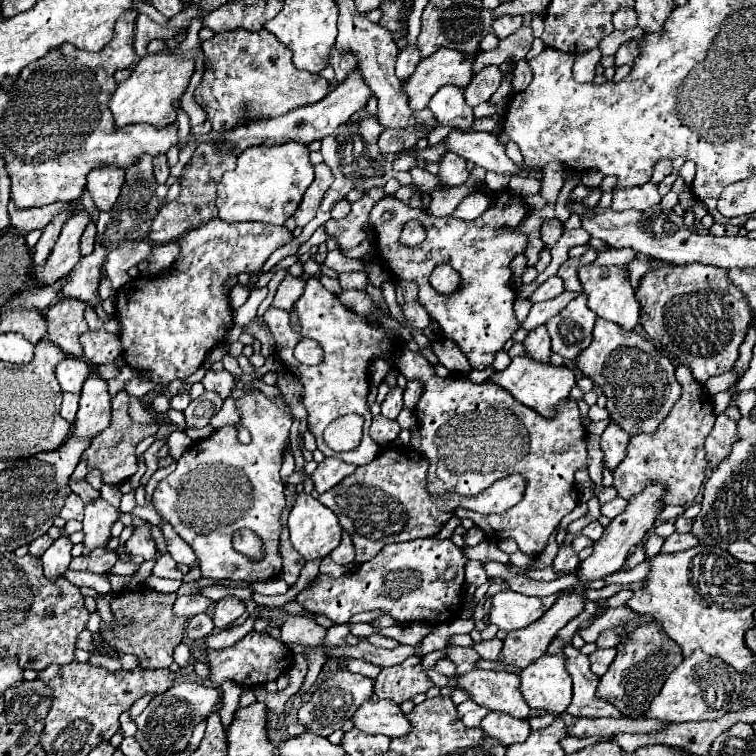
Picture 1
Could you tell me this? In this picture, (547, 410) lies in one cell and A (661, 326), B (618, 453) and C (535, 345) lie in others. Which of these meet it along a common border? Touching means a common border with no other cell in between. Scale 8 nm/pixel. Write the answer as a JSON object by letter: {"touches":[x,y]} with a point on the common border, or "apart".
{"A":"apart","B":"apart","C":{"touches":[537,360]}}

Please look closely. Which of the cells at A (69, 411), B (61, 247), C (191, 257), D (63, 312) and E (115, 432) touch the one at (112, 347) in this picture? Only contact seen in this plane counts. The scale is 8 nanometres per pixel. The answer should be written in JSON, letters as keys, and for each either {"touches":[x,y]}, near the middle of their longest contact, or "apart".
{"A":"apart","B":"apart","C":{"touches":[121,343]},"D":{"touches":[80,342]},"E":"apart"}

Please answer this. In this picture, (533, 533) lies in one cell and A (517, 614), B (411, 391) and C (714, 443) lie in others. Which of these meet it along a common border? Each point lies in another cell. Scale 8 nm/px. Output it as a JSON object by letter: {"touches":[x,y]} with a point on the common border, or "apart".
{"A":"apart","B":{"touches":[421,392]},"C":"apart"}

